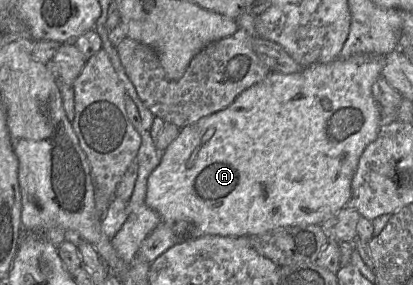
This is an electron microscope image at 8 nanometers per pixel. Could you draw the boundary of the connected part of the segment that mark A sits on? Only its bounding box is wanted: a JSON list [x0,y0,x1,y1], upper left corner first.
[145,53,385,239]

